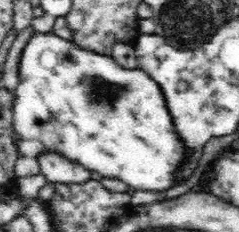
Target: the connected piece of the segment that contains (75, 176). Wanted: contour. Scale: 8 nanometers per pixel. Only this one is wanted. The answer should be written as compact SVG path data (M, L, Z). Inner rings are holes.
M39 149L35 160L39 165L40 175L47 181L61 183L77 183L91 178L90 170L83 163L78 163L65 156L59 150Z

